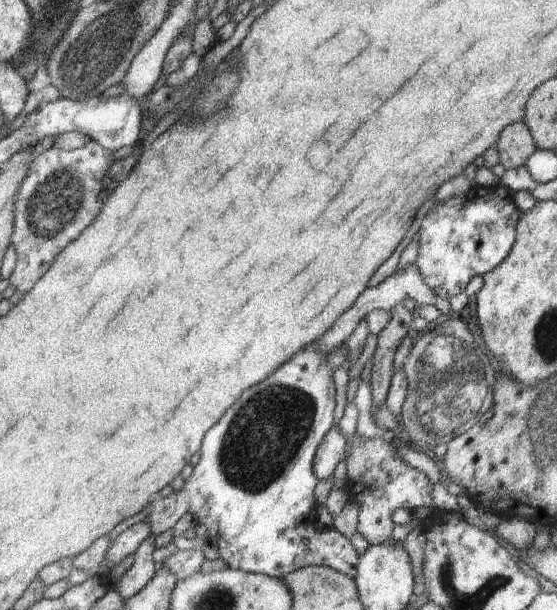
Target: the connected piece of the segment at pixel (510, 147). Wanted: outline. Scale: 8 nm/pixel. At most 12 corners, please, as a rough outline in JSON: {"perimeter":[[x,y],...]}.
{"perimeter":[[524,120],[502,132],[497,147],[507,169],[525,167],[539,150]]}

